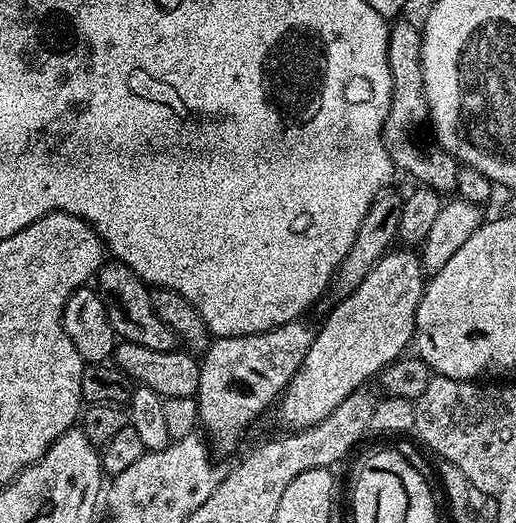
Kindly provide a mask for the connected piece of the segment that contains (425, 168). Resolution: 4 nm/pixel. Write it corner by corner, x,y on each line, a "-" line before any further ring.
393,20
388,30
388,66
392,76
392,98
390,111
384,120
384,146
393,166
399,172
401,169
402,172
409,173
416,183
425,189
435,189
441,195
448,195
456,187
458,162
450,154
438,151
437,146
427,136
419,137
420,124
425,124
428,116
422,79
421,30
417,26
415,29
410,22
404,20

